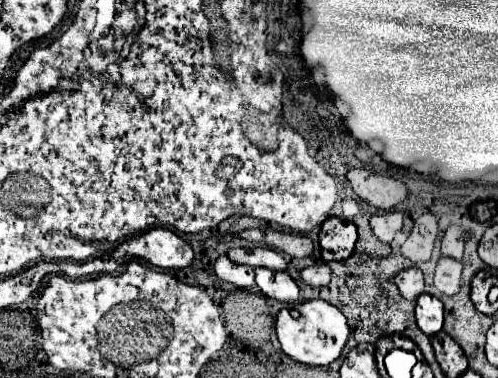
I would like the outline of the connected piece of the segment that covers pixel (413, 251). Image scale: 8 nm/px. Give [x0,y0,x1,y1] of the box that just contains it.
[401,214,437,264]

